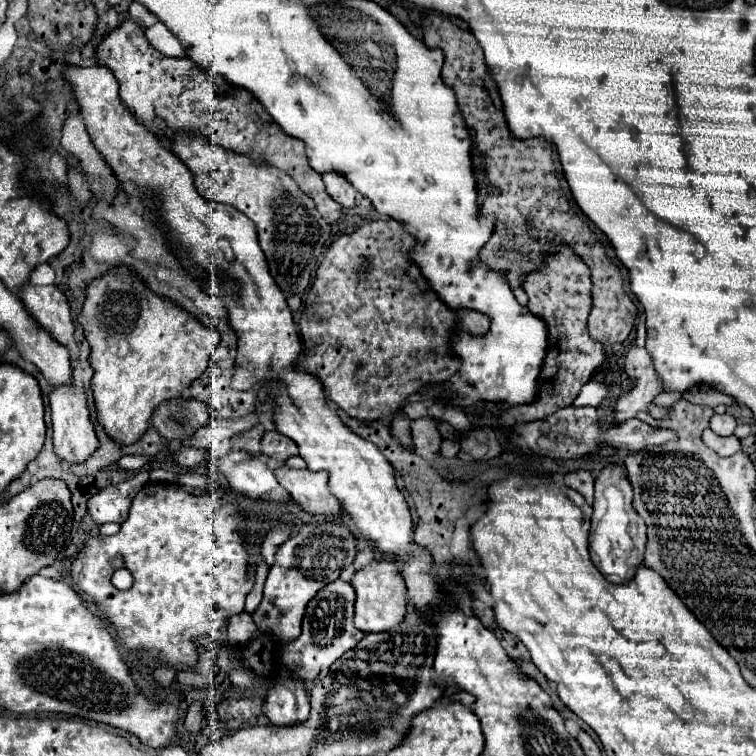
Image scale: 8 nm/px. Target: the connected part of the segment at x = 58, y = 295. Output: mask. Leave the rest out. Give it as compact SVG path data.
M25 284L19 290L19 296L25 302L27 310L35 316L35 320L45 330L49 330L57 342L61 342L63 346L69 348L73 368L77 372L79 350L73 340L73 322L71 322L71 312L69 312L69 304L67 304L65 294L55 284L49 284L49 286Z

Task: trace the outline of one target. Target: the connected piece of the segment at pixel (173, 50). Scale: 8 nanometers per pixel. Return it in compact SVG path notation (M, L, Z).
M157 22L155 26L145 30L145 36L151 42L151 46L155 46L159 52L163 52L167 56L175 56L175 58L185 56L185 50L183 50L181 42L165 28L165 24Z

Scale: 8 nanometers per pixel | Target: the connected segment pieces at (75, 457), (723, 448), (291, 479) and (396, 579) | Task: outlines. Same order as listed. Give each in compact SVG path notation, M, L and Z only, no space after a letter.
M73 378L73 382L69 386L55 388L53 394L49 396L49 404L51 404L55 454L67 464L81 464L81 462L89 460L91 454L99 448L99 440L97 440L97 434L95 434L95 426L89 418L89 408L87 408L87 402L85 402L83 384L77 382L77 378Z
M709 428L703 432L703 442L705 442L711 450L715 450L719 456L733 456L735 452L741 450L741 444L739 444L739 440L737 440L735 436L723 438L723 436L713 434Z
M281 464L275 470L279 484L291 494L291 498L311 514L323 516L339 516L339 502L329 494L325 472L313 472L309 468L295 470Z
M373 560L367 566L363 566L355 576L351 578L351 584L357 592L355 602L355 626L363 632L383 632L389 628L395 628L401 624L401 620L407 614L407 588L403 582L403 576L395 562L389 560Z

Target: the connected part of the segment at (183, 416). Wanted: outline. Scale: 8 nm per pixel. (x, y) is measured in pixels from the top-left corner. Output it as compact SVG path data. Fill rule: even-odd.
M171 398L161 402L153 412L153 426L167 440L187 440L199 428L207 426L211 408L199 400Z

